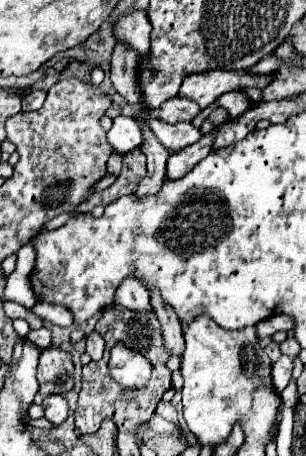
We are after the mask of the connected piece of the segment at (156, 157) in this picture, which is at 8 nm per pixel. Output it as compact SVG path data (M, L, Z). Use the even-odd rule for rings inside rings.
M139 122L141 130L143 130L143 154L147 158L147 176L139 182L137 190L135 190L135 196L137 198L143 198L143 196L153 196L155 192L159 192L163 180L165 180L165 164L167 164L167 158L169 158L169 152L167 148L163 148L159 144L159 140L155 138L155 134L151 132L151 128L143 122Z

